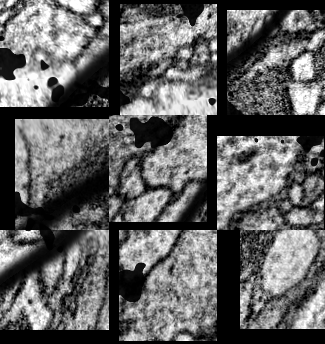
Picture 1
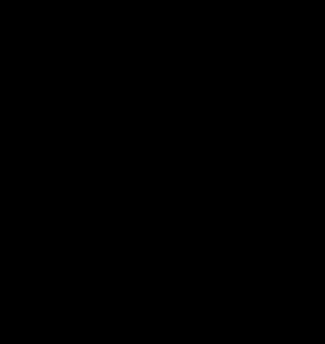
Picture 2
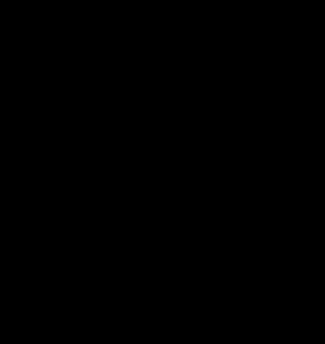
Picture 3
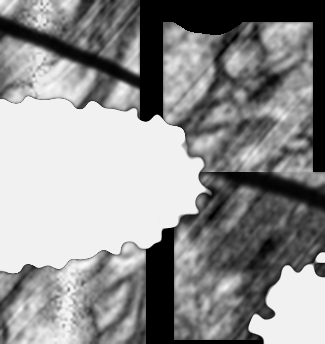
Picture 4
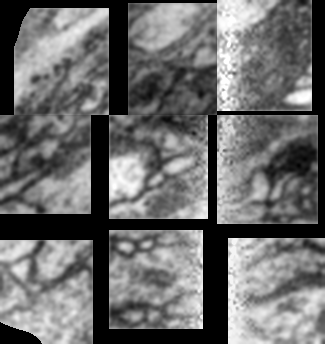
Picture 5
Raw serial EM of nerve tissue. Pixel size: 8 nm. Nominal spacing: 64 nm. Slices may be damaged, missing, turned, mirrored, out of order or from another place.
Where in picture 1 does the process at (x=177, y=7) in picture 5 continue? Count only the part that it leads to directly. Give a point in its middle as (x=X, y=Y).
(x=289, y=260)

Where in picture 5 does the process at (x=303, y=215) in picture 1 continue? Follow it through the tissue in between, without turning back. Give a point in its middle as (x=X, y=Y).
(x=186, y=304)

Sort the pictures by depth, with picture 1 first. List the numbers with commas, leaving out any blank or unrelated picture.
1, 4, 5

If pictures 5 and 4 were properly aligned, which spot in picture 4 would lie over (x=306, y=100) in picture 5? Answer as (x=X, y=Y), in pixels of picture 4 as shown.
(x=222, y=278)

